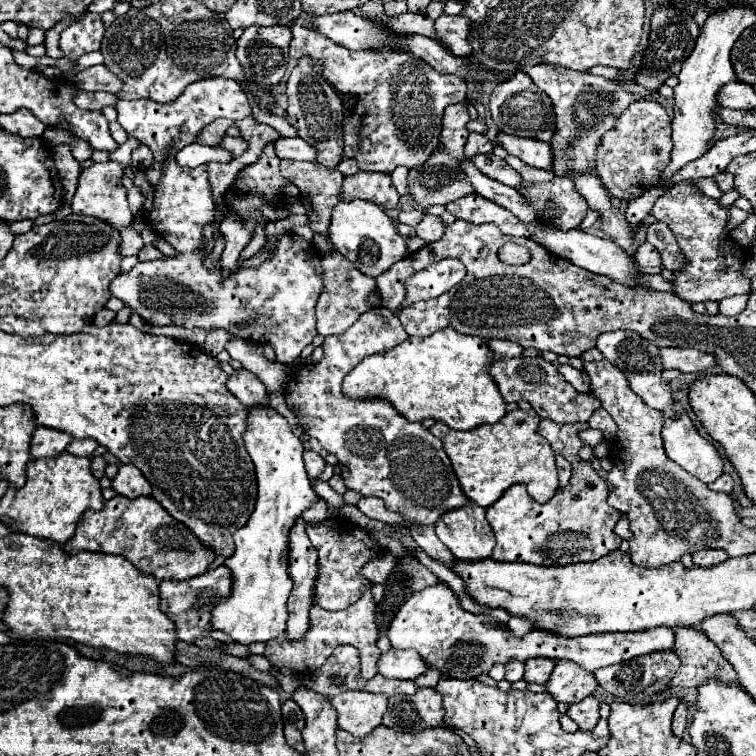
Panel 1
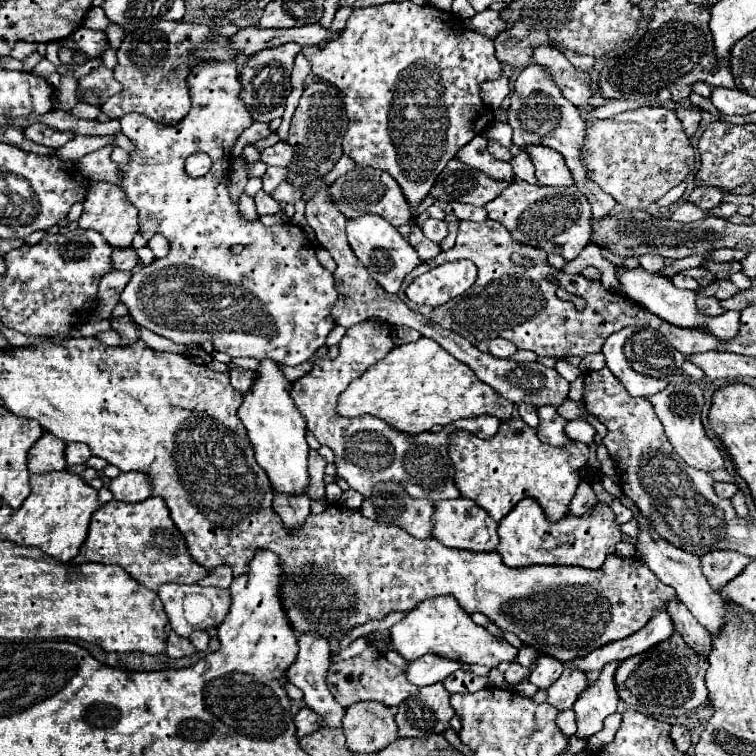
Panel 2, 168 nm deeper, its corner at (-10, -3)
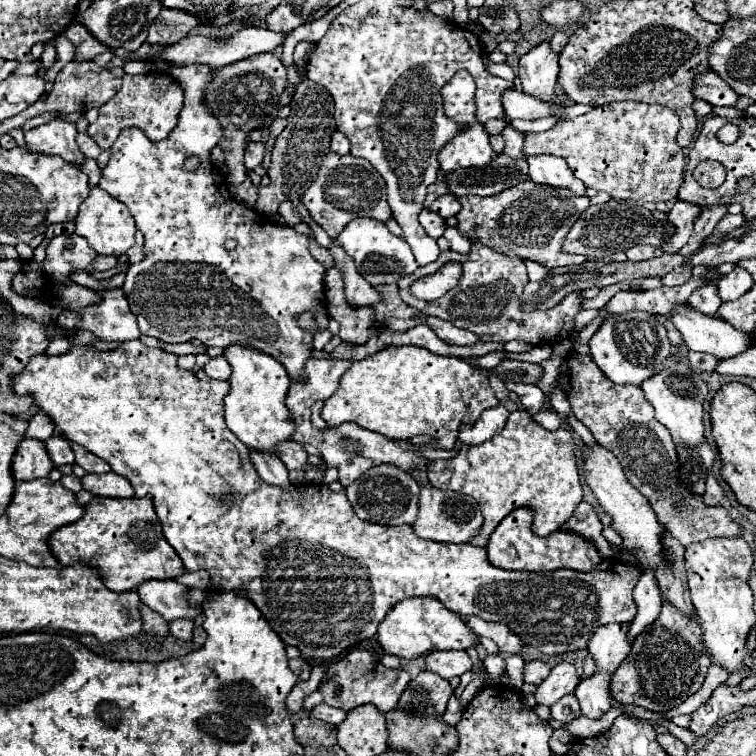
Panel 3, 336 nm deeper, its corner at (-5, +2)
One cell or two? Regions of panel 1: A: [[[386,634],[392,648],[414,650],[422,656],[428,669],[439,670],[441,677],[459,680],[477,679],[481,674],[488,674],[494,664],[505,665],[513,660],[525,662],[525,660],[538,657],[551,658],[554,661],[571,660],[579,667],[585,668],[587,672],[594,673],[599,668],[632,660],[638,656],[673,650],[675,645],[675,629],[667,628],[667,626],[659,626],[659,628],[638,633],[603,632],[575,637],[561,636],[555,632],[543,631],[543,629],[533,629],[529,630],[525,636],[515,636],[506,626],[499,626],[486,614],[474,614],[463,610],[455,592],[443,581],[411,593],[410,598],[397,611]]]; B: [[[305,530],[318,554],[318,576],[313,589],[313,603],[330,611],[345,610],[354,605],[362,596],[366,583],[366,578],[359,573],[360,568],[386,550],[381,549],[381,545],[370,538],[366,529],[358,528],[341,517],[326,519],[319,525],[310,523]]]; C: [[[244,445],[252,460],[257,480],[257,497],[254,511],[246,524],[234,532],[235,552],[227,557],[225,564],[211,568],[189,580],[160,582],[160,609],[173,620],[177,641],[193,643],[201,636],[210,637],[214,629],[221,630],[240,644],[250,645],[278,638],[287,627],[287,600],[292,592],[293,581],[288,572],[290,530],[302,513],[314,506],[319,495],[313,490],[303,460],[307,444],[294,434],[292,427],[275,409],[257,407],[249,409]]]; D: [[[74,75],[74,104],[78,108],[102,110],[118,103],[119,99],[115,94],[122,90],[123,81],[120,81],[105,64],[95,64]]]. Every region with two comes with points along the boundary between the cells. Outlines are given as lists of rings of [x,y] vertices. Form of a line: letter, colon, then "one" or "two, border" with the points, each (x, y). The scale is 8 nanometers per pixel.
A: one
B: one
C: two, border (224, 566), (232, 574), (231, 591), (211, 611), (211, 623), (214, 628)
D: two, border (76, 89), (88, 91), (102, 90), (111, 92), (114, 95)

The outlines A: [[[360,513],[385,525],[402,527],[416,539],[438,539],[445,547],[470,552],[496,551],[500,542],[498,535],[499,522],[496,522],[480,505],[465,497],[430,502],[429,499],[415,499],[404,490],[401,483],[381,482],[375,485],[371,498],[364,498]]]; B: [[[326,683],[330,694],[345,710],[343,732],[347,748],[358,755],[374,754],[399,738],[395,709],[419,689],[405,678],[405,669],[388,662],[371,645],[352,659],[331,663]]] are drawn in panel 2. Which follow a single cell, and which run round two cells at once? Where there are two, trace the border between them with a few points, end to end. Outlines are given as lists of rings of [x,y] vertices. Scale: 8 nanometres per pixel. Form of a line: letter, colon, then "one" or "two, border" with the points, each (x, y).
A: two, border (433, 502), (434, 510), (431, 515), (430, 529), (432, 537)
B: two, border (344, 709), (353, 702), (375, 700), (390, 706), (394, 710)

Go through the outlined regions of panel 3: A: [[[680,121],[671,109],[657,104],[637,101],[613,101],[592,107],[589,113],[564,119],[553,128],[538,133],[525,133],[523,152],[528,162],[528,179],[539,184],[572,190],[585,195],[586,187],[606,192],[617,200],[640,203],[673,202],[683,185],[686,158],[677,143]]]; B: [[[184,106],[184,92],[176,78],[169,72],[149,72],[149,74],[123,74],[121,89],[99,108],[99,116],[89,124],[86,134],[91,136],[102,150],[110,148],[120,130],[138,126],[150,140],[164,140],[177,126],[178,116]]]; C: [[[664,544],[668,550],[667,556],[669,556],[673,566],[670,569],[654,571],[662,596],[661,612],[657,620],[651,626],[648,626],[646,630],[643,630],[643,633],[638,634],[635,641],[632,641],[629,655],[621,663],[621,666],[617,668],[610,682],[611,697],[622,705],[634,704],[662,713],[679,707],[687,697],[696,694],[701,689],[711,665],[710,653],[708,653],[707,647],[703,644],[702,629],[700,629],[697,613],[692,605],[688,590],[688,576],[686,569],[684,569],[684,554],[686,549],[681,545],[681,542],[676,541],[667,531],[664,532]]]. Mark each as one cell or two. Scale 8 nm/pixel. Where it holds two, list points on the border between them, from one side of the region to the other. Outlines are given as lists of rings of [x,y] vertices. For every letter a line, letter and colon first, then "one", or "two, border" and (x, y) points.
A: two, border (526, 157), (538, 153), (551, 153), (560, 156), (585, 187)
B: one
C: two, border (662, 601), (669, 602), (689, 618), (697, 619)

